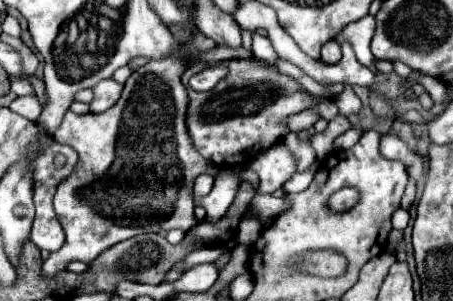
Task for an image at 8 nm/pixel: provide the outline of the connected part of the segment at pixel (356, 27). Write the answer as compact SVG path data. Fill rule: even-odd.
M365 16L359 22L351 22L351 24L343 26L341 34L337 34L333 40L337 40L339 44L349 42L353 52L355 52L355 56L357 56L357 60L363 66L371 68L375 74L379 74L379 70L375 66L375 58L373 58L373 54L369 50L369 42L373 38L373 30L375 30L375 18L373 16Z

